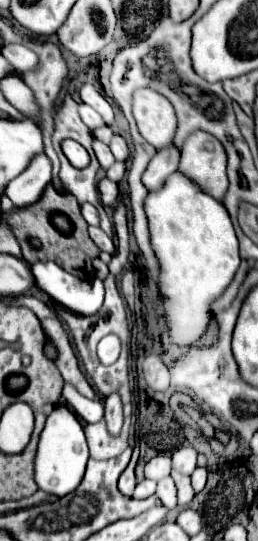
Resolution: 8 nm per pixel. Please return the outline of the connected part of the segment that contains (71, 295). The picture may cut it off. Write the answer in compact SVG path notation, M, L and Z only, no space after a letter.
M36 262L32 268L32 276L34 276L34 284L46 292L52 300L56 300L58 304L62 304L64 308L68 308L70 312L74 314L80 314L80 316L92 316L100 310L102 306L102 300L104 300L104 286L102 286L102 280L94 280L92 284L88 280L80 280L72 274L68 274L66 270L62 270L58 264L54 262Z

